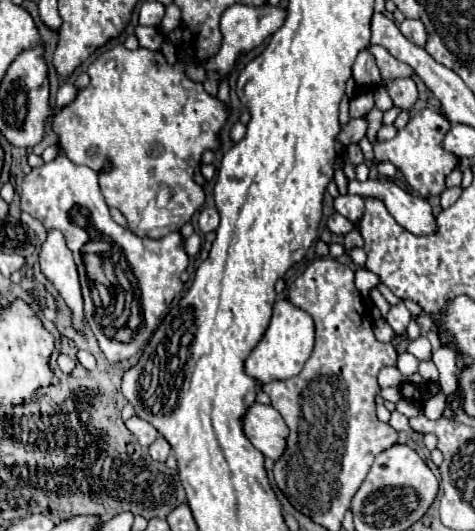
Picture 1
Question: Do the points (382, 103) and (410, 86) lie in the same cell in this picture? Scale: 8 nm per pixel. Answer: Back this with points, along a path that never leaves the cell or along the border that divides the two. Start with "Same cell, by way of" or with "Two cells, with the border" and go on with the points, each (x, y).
Two cells, with the border (382, 84), (386, 91), (388, 91), (388, 95), (390, 95), (390, 97), (392, 98), (394, 106)

